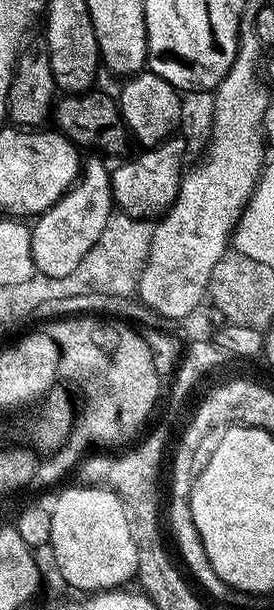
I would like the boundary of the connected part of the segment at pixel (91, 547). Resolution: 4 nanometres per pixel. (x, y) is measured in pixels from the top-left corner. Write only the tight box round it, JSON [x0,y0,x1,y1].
[49,486,139,594]

